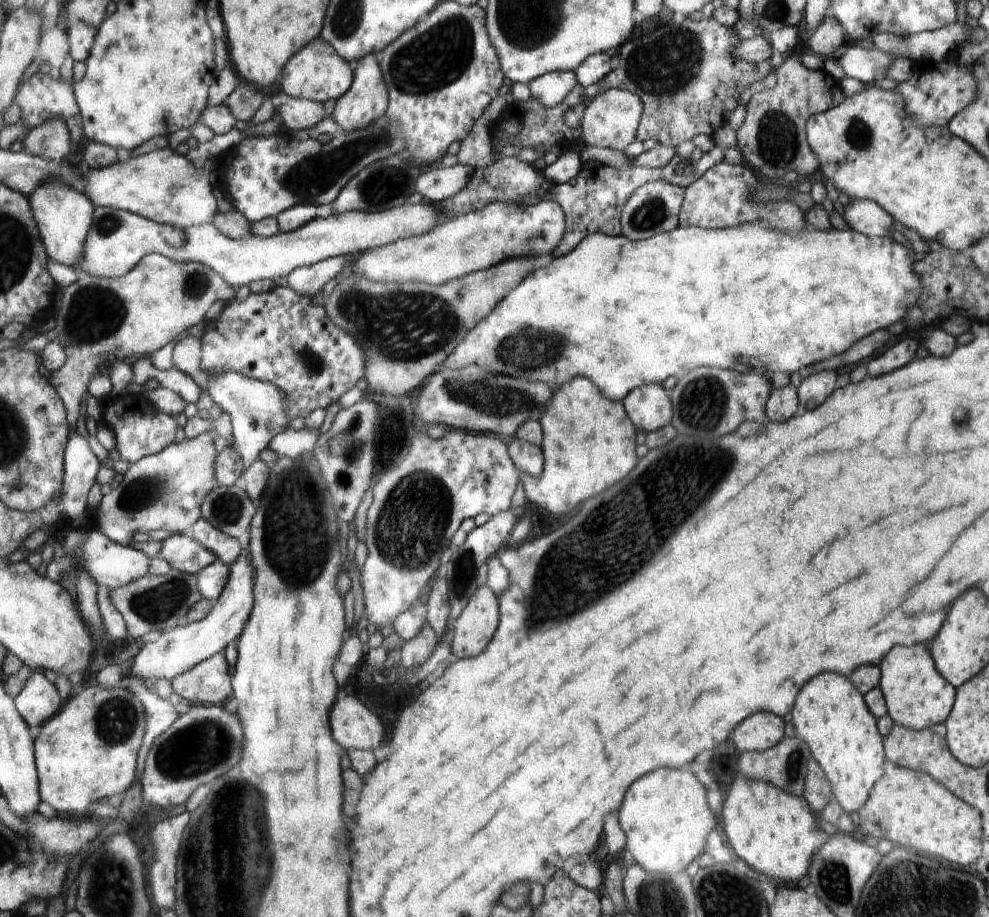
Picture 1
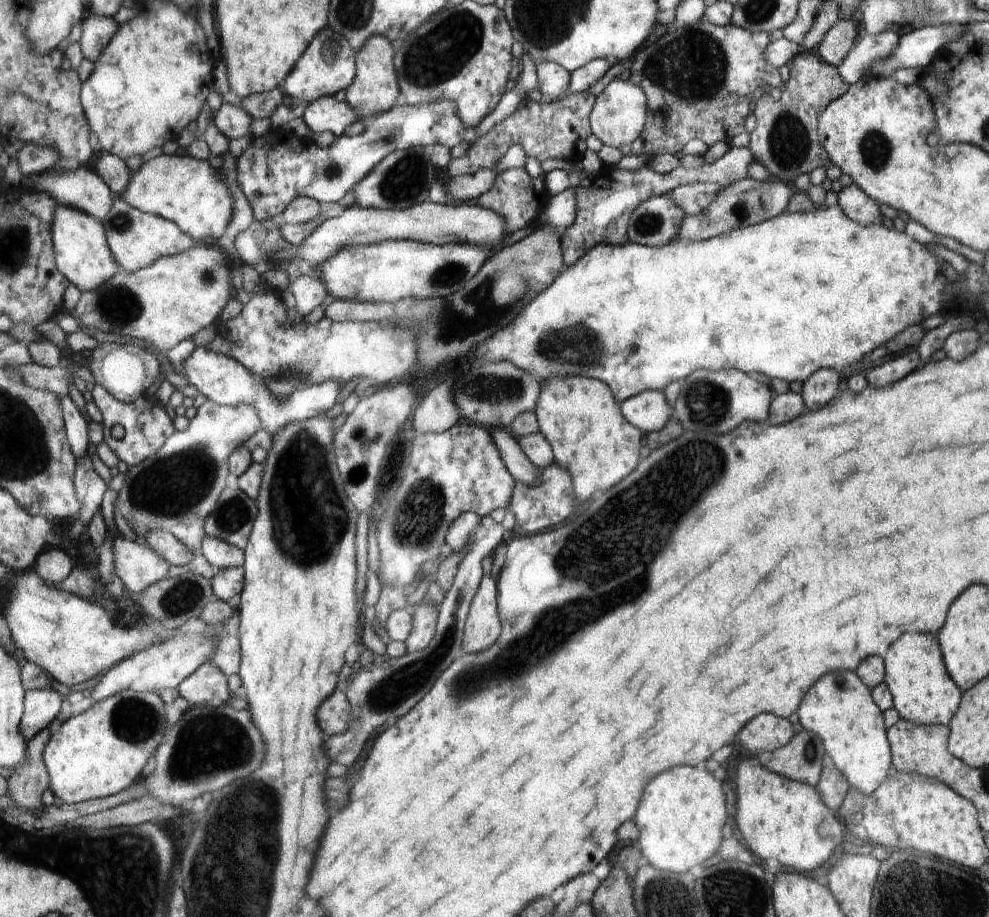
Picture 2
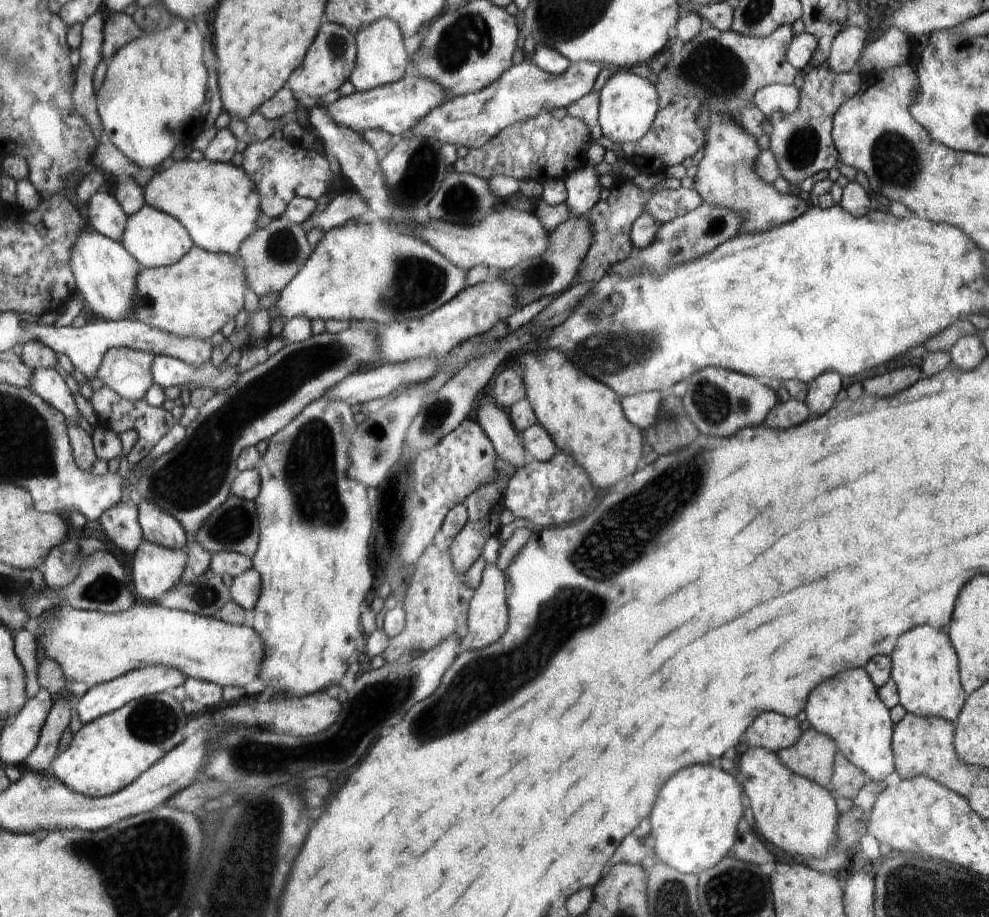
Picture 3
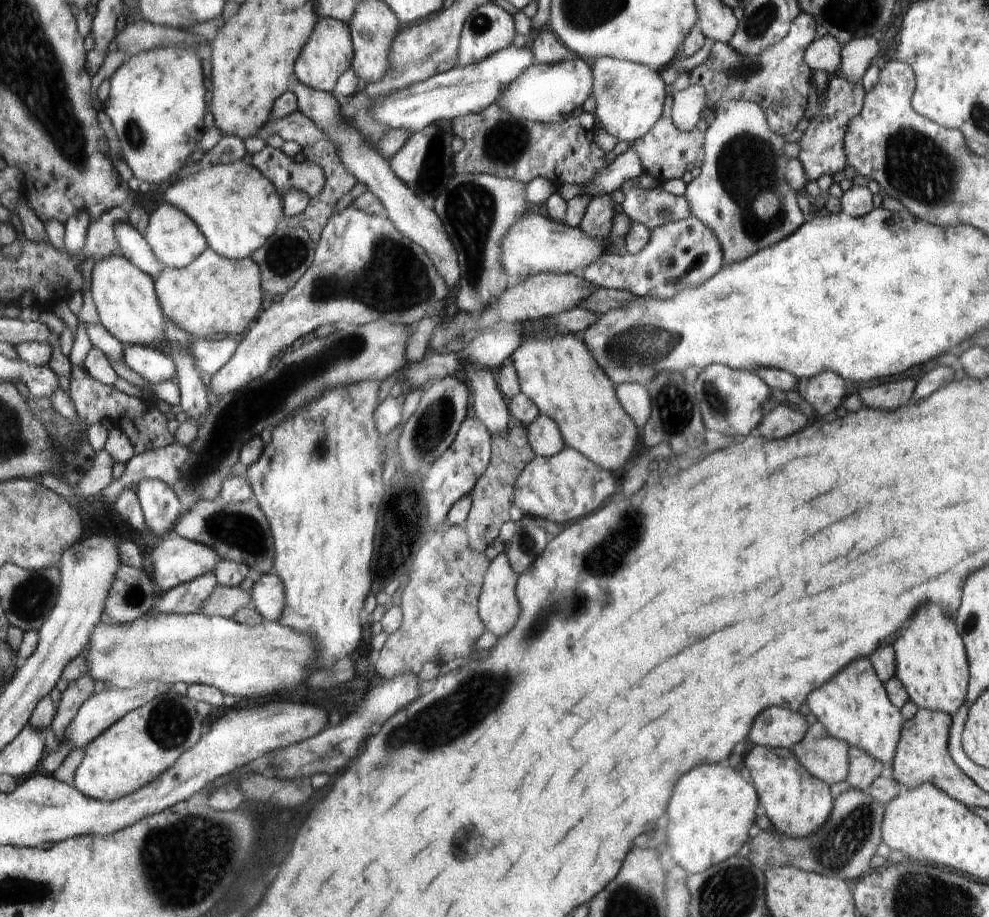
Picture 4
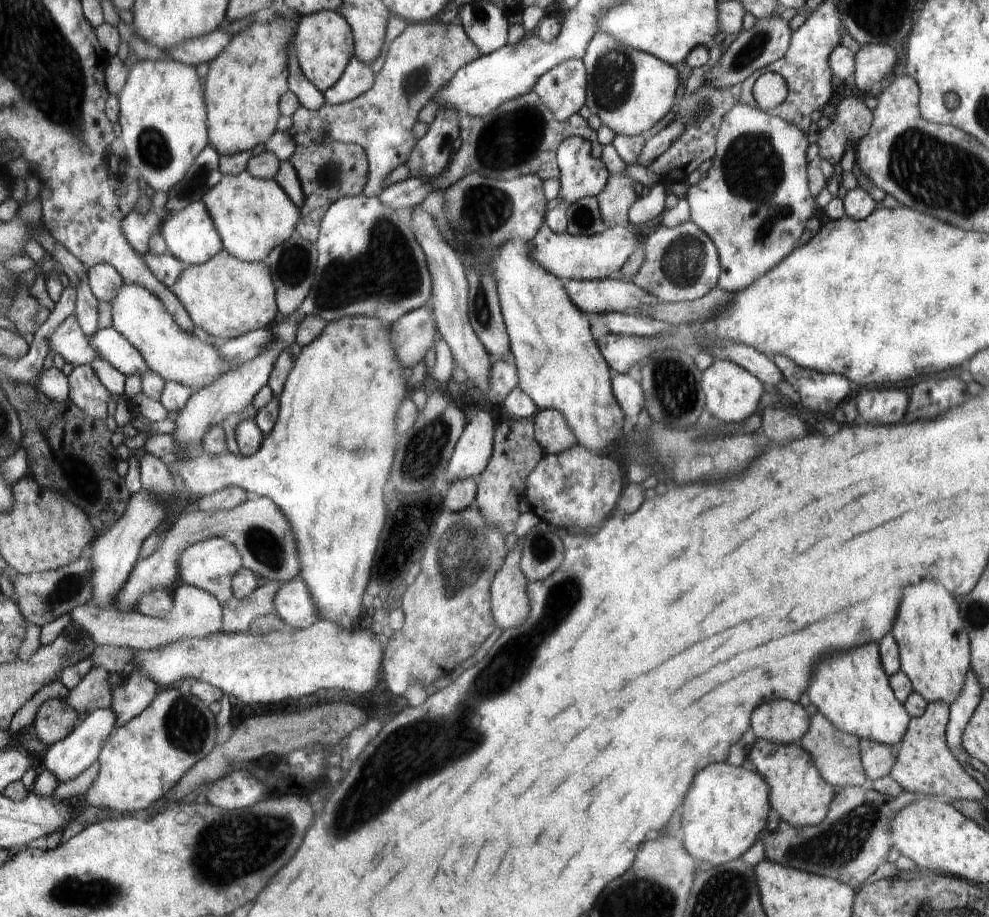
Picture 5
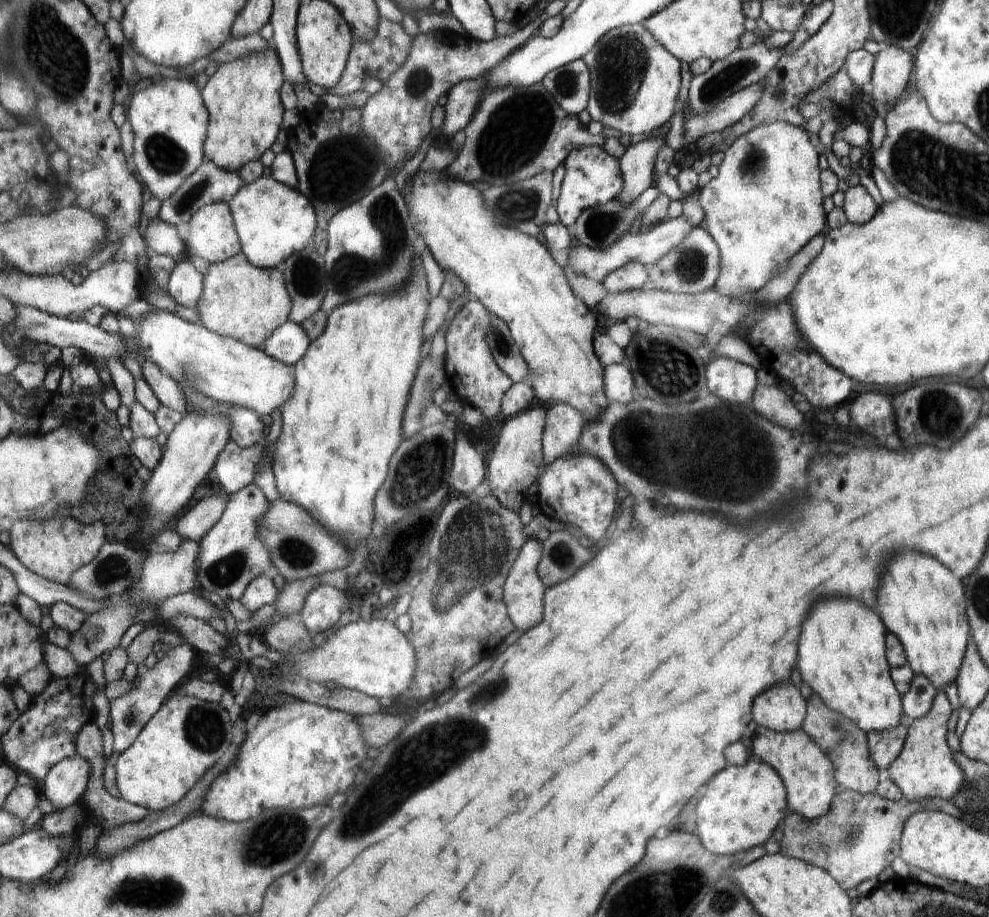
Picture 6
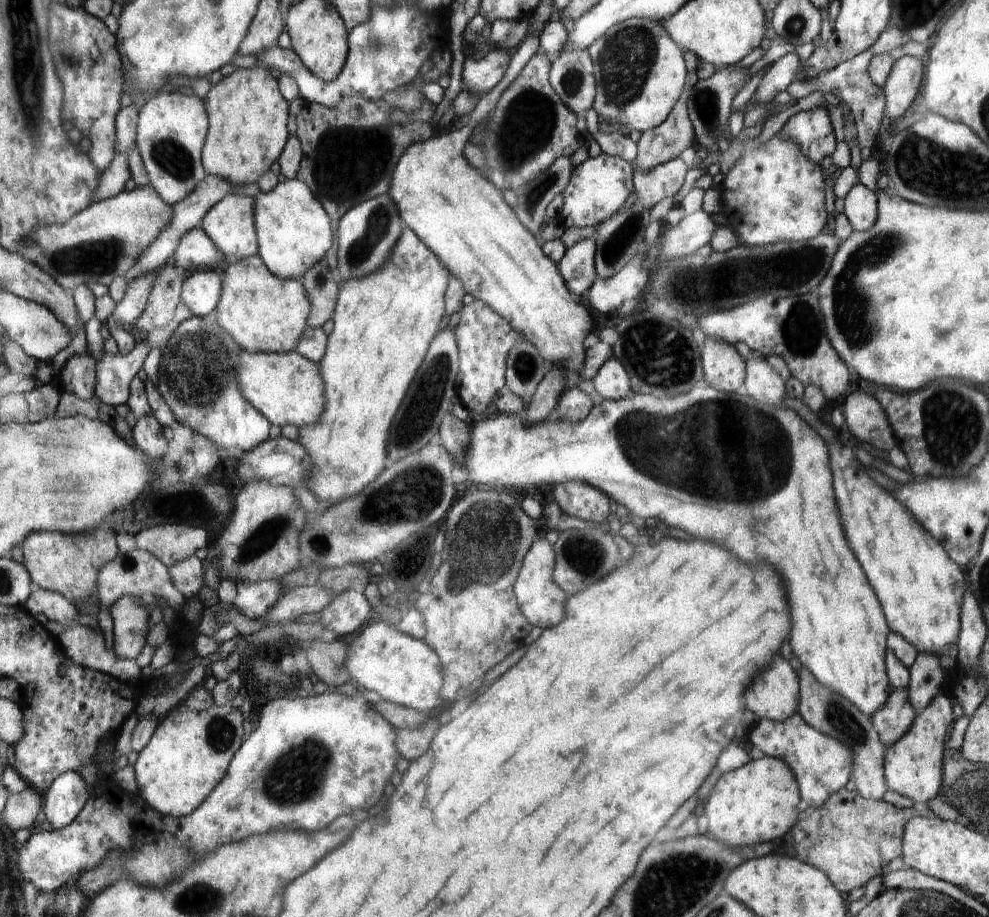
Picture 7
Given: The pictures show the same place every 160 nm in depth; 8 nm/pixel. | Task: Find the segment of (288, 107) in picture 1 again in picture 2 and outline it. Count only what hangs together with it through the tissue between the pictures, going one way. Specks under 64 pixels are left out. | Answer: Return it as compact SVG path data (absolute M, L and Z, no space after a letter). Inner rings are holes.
M322 97L318 101L308 104L302 118L304 124L312 132L332 132L335 137L342 137L348 128L355 124L356 121L362 120L361 114L346 101L338 101L335 97Z

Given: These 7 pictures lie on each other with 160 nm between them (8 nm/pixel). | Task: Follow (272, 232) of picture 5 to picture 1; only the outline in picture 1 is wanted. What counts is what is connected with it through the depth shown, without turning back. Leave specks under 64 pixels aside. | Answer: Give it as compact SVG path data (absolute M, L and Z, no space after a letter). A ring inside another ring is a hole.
M169 147L154 150L141 156L128 158L126 162L116 161L109 167L89 170L85 174L87 192L84 193L96 207L114 207L134 214L142 215L144 218L187 229L194 225L213 224L218 212L216 198L212 194L212 186L208 188L206 176L202 176L200 169L197 169L186 156L180 156L172 152Z

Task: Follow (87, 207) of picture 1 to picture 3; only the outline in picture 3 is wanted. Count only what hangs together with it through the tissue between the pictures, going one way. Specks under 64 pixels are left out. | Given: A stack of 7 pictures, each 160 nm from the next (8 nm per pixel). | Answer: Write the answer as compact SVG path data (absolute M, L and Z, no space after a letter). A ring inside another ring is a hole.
M87 227L77 239L71 258L72 272L77 278L84 304L88 306L91 317L103 321L130 319L132 298L136 298L136 277L142 266L123 246L103 234Z

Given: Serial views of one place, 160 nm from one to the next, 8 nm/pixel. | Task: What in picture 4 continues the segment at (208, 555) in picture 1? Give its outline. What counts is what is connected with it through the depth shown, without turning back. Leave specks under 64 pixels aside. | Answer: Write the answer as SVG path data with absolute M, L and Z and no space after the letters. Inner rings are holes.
M142 479L137 485L146 528L163 538L174 530L182 515L178 495L168 483L158 479Z

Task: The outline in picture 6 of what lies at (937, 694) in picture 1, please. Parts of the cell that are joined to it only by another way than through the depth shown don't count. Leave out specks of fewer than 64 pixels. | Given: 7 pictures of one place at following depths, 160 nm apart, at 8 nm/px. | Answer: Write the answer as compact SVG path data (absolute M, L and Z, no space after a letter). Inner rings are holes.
M902 550L888 560L880 578L880 598L876 600L880 618L899 638L914 674L926 677L938 690L955 684L971 636L962 582L936 558Z

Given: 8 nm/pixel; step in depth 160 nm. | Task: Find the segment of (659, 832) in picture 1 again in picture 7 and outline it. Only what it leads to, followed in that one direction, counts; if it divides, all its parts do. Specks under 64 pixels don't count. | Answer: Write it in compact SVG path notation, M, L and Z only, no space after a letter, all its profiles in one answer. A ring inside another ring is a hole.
M766 755L723 774L722 778L716 782L712 796L704 804L704 808L706 808L704 815L709 820L707 835L712 838L720 838L728 846L752 846L752 844L760 844L760 842L770 842L774 838L784 836L796 824L796 820L800 818L802 806L799 786L791 767L781 758Z

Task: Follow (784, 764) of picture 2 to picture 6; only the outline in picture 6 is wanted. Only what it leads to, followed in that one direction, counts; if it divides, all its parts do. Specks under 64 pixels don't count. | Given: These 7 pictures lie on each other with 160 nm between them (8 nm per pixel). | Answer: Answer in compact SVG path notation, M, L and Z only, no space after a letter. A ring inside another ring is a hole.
M808 692L808 698L807 716L801 727L832 760L836 770L835 778L846 789L874 794L881 773L871 757L868 732L862 730L851 718L840 714L840 711L832 710L816 693Z

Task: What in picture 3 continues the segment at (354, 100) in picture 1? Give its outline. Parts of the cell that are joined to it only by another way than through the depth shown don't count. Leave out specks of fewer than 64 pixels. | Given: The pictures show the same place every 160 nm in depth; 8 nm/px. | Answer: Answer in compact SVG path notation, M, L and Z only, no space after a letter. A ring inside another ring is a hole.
M380 17L364 27L356 35L359 45L358 64L351 76L351 83L356 91L368 92L382 85L391 85L404 76L404 68L408 64L408 54L402 44L399 24L390 17Z

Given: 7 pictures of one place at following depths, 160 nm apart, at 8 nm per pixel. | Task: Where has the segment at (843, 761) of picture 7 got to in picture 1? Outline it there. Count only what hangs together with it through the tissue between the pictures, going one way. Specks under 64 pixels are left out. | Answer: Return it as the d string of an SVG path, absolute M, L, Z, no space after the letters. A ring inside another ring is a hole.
M740 774L734 779L729 791L724 796L722 818L726 836L739 860L748 862L748 866L754 866L756 870L770 878L776 878L778 882L784 880L784 884L795 885L796 880L804 878L809 872L811 858L830 838L829 834L818 828L814 814L810 812L812 806L809 806L809 802L801 795L793 795L772 783L749 779Z

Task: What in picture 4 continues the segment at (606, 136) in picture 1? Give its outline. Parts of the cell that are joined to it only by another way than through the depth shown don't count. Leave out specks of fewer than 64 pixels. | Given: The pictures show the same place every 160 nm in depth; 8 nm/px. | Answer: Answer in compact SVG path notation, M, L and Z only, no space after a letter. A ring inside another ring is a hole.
M596 57L592 59L595 70L595 89L598 122L622 142L634 142L646 136L659 122L660 114L665 112L664 82L656 68L637 62L625 61L614 57Z

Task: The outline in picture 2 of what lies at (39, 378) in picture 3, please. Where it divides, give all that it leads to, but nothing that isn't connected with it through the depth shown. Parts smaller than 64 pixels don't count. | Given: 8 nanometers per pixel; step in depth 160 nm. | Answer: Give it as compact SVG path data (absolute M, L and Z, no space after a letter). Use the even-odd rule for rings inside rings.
M69 394L59 396L59 401L60 406L63 407L64 422L67 423L67 439L78 464L82 455L89 454L88 424Z

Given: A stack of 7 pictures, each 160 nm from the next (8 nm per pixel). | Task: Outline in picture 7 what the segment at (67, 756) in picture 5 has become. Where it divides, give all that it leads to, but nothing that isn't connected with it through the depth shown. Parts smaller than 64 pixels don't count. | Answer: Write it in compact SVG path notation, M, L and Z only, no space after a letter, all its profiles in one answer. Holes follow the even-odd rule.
M64 773L43 794L46 822L54 829L66 829L82 812L89 796L89 788L79 774Z

